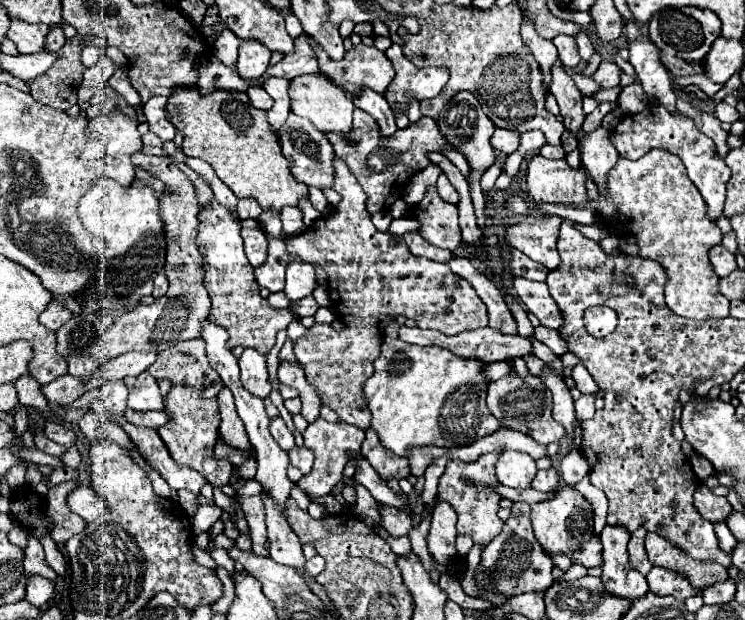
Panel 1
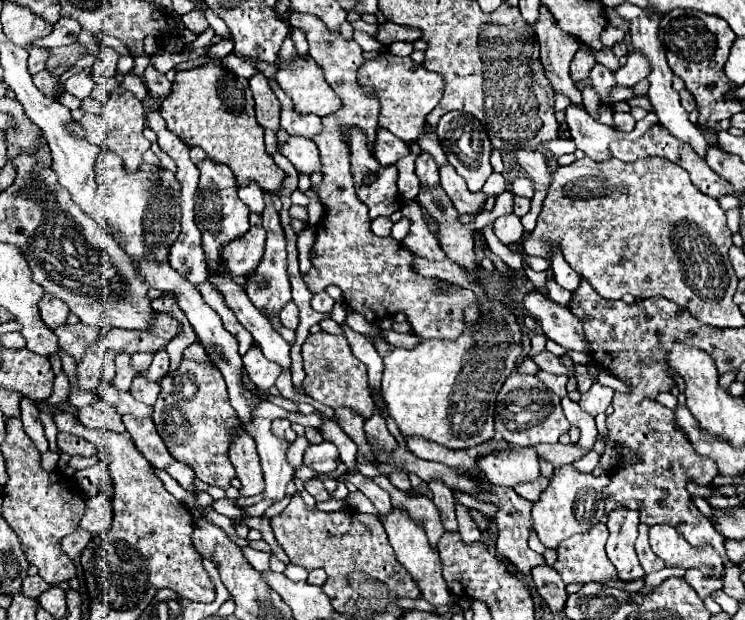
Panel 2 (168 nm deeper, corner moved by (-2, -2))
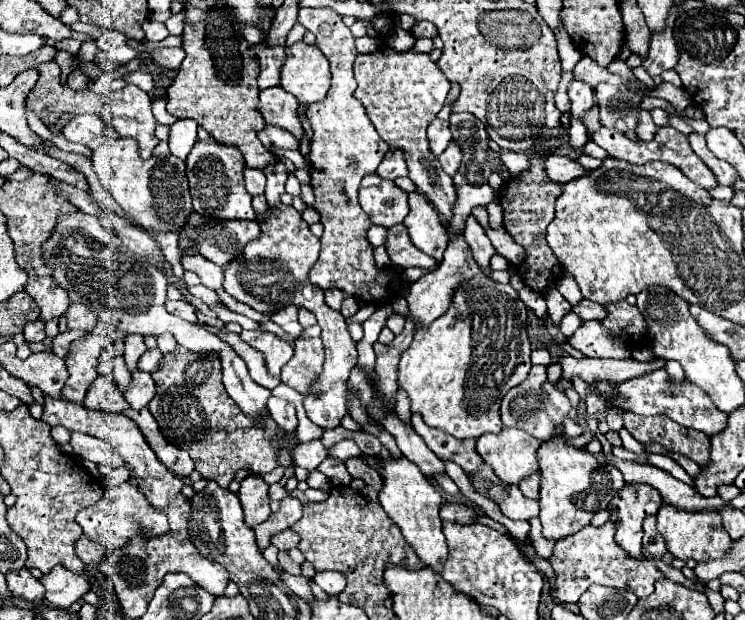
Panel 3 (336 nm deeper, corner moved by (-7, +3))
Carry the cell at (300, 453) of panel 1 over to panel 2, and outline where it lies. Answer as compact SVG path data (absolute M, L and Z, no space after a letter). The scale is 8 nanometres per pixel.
M321 442L319 446L309 446L305 452L303 462L311 468L315 468L317 474L329 474L333 470L337 470L337 466L341 464L339 458L339 450L333 442Z

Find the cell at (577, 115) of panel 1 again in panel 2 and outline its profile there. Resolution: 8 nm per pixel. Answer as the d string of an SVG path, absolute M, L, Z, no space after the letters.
M541 4L535 34L541 44L541 62L553 90L567 94L573 104L581 104L581 92L569 76L569 64L579 50L579 42L555 24L555 18L545 4Z

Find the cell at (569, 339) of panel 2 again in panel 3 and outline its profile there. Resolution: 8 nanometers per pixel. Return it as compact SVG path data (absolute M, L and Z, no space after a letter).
M582 321L582 325L566 341L586 357L630 357L630 347L616 335L606 331L598 321Z

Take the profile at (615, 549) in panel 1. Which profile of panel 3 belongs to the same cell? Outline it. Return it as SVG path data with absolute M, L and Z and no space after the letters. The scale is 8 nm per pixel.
M636 483L624 485L618 495L610 501L610 521L616 525L616 543L632 557L644 559L642 555L642 521L648 515L656 515L662 505L662 497L654 487Z

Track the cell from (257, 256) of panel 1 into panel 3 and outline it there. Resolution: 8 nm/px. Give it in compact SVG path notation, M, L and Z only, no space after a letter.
M192 213L182 233L198 243L198 251L202 257L224 267L226 263L242 255L246 243L258 239L260 223L208 221L208 217Z

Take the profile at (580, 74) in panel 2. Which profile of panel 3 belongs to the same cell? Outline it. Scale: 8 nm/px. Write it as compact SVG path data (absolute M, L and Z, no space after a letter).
M582 55L582 59L576 63L574 67L574 77L590 87L596 87L598 83L612 83L612 85L626 85L624 79L620 79L618 75L612 75L608 69L600 67L598 63L594 63L588 55Z

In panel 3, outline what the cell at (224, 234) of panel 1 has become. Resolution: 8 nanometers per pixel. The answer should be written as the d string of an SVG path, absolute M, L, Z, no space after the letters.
M196 141L186 159L186 175L190 181L194 211L200 215L212 215L216 219L256 219L252 197L242 183L244 167L244 157L236 147L216 141Z

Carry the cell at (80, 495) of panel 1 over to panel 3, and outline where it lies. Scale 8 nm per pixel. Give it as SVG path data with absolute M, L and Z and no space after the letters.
M122 483L118 487L110 487L104 491L104 497L90 505L88 509L82 509L76 515L78 525L82 527L84 535L88 535L90 539L98 541L102 547L106 549L118 549L124 547L128 539L132 539L134 535L138 535L140 531L144 531L146 535L160 535L168 531L168 519L164 513L156 511L146 497L136 489L134 483Z

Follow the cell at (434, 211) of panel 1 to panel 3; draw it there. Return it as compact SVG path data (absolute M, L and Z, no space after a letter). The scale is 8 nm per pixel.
M434 119L428 127L428 141L430 141L430 151L434 157L438 157L450 143L452 135L450 135L450 129L448 129L448 121L440 121L440 119Z

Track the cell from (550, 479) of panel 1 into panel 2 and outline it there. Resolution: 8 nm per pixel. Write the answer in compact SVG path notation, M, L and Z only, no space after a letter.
M539 476L539 478L533 480L533 482L523 482L523 484L517 484L517 486L513 486L513 488L515 488L515 492L517 492L521 498L525 498L525 500L529 500L529 502L535 502L535 500L541 496L541 492L547 488L547 484L549 484L549 480L547 480L545 476Z

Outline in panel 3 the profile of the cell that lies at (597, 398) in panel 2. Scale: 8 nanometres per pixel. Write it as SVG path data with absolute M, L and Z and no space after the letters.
M658 369L658 371L652 371L650 375L642 375L638 379L628 379L628 381L614 385L610 403L622 411L634 411L640 415L664 413L670 419L674 419L676 423L698 429L698 431L706 433L708 437L712 437L714 433L720 433L726 427L726 419L728 419L728 415L718 411L718 407L710 401L710 397L702 389L698 389L690 381L686 381L684 385L672 383L664 369Z

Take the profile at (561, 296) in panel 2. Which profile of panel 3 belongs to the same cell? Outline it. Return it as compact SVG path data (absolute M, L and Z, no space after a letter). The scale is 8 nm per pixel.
M582 299L580 303L572 305L572 313L576 313L580 319L594 319L594 321L602 319L606 315L598 303L588 301L588 299Z

